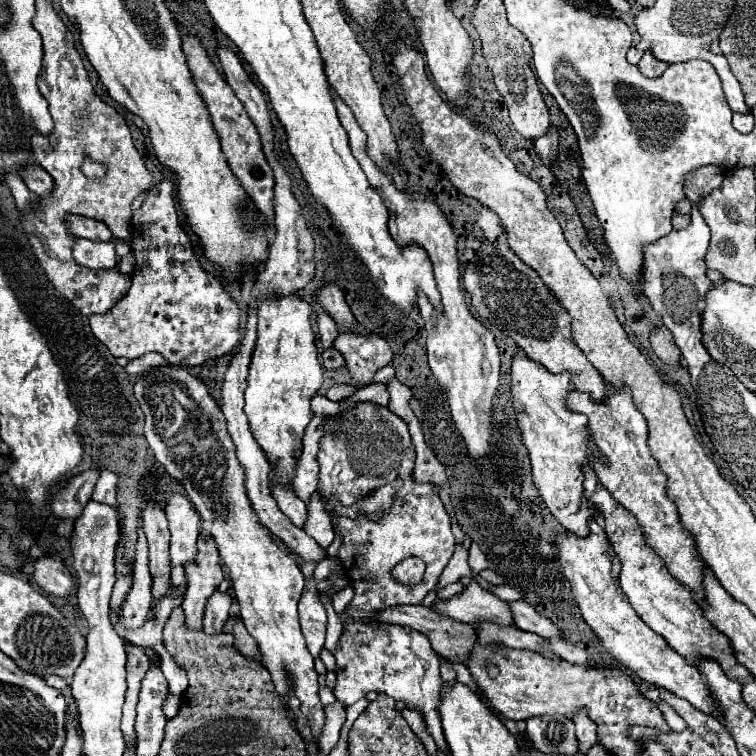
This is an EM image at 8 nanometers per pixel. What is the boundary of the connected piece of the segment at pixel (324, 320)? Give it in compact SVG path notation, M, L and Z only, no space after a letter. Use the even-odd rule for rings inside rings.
M318 313L318 333L320 333L322 345L324 345L326 349L332 347L332 341L336 339L338 329L336 329L336 323L332 321L332 317L328 317L326 313Z

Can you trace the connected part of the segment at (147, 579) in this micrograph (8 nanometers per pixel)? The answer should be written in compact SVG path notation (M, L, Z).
M138 517L138 543L134 559L134 585L124 601L120 623L126 629L136 629L144 625L152 607L152 577L148 571L148 543L142 531L142 517Z

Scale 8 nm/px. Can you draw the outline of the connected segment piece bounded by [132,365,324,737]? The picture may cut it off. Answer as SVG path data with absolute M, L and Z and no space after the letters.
M172 365L144 371L140 379L134 383L132 393L146 417L144 435L146 435L146 441L150 443L150 449L154 451L156 459L164 465L166 473L184 485L188 499L194 503L196 511L206 521L210 535L214 537L220 549L220 557L232 579L232 589L240 605L240 617L248 633L260 645L260 653L264 657L262 665L270 671L276 691L282 695L284 701L288 701L288 691L294 689L294 695L302 701L300 709L308 717L314 737L318 737L324 727L324 707L318 699L318 673L314 669L314 659L310 651L306 649L306 643L300 631L298 609L296 609L302 589L304 589L304 577L296 561L292 561L292 557L272 539L270 531L260 523L256 511L252 509L252 503L246 495L246 485L244 485L244 479L246 479L244 467L240 465L236 457L236 445L232 437L228 435L226 419L218 403L210 397L206 385L198 377L188 373L186 369L172 367Z

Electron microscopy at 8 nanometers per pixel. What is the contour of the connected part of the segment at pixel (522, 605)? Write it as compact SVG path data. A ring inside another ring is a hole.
M514 601L510 603L512 611L514 611L514 623L518 629L522 631L532 631L540 637L562 637L562 631L544 615L536 613L536 609L532 605L528 605L526 601Z

